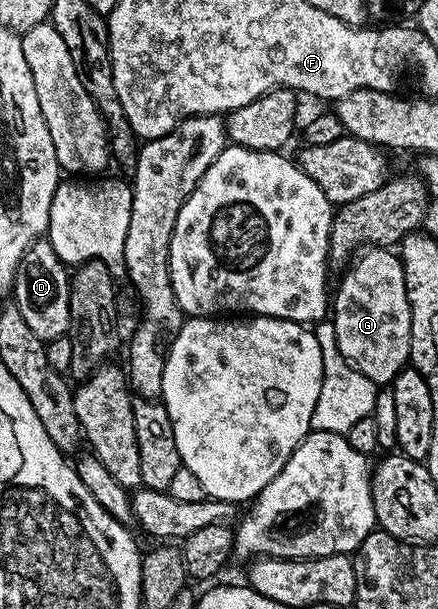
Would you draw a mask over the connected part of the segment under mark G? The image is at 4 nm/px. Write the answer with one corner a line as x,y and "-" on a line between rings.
371,247
363,255
359,262
356,260
346,270
348,273
344,275
339,290
333,293
337,347
345,360
361,371
361,375
365,375
376,387
387,387
400,371
408,368
411,359
411,304
407,298
403,262
398,256
387,247

